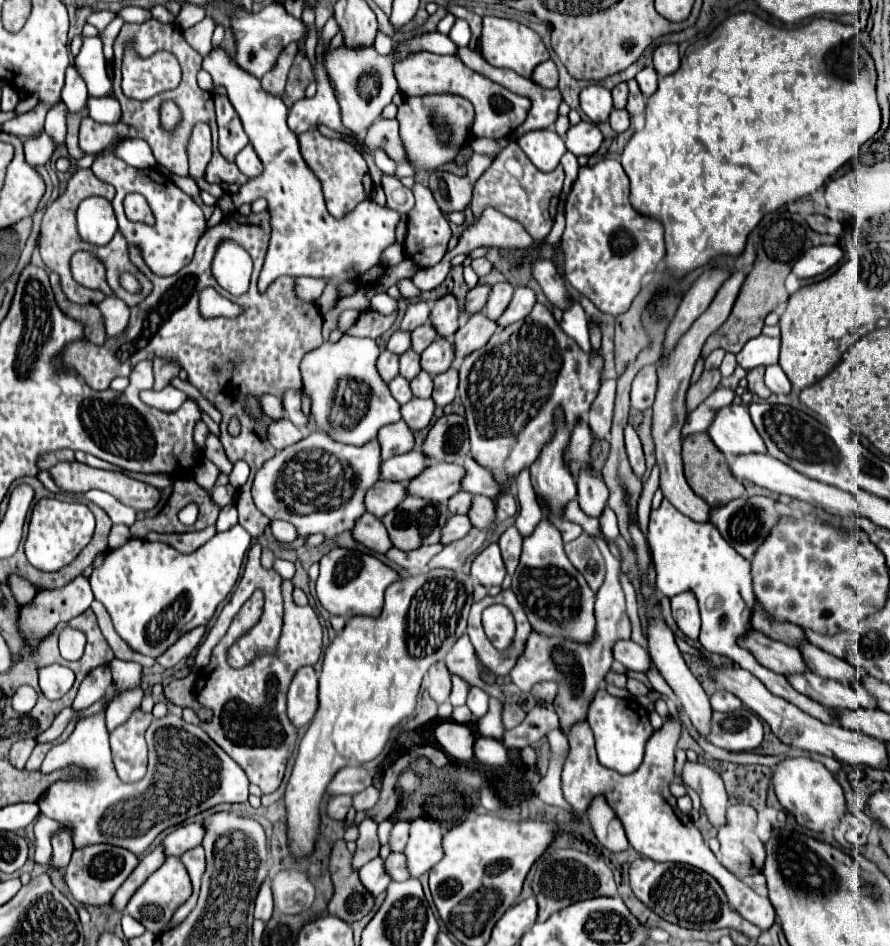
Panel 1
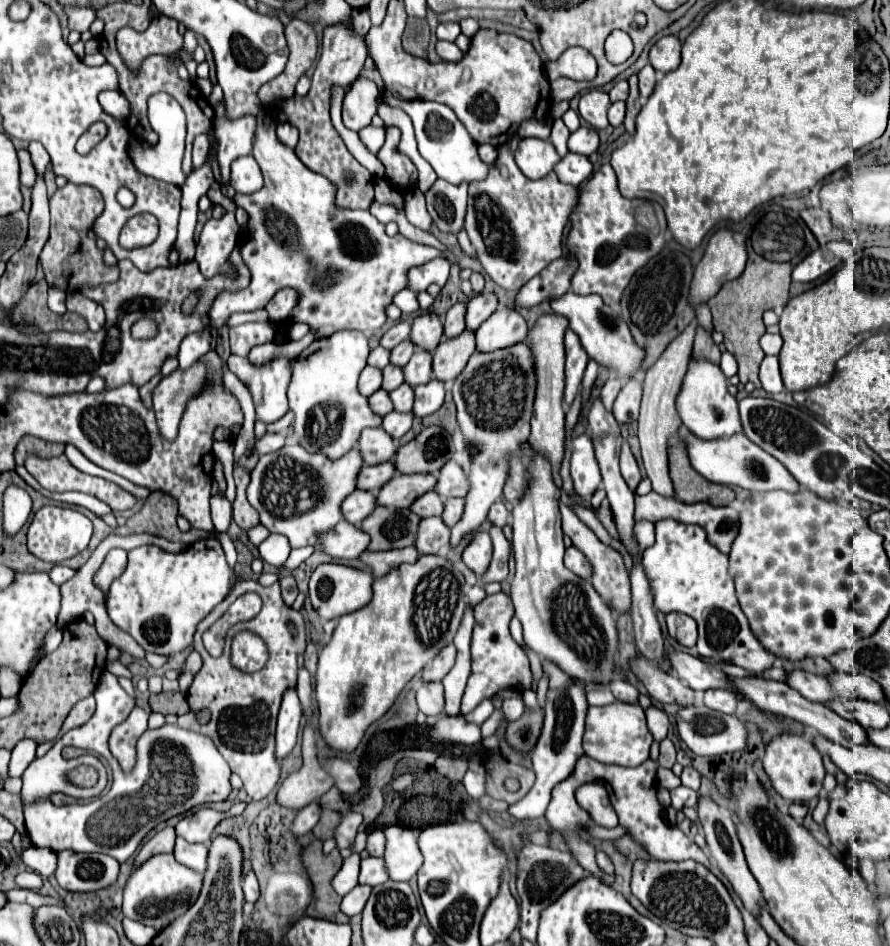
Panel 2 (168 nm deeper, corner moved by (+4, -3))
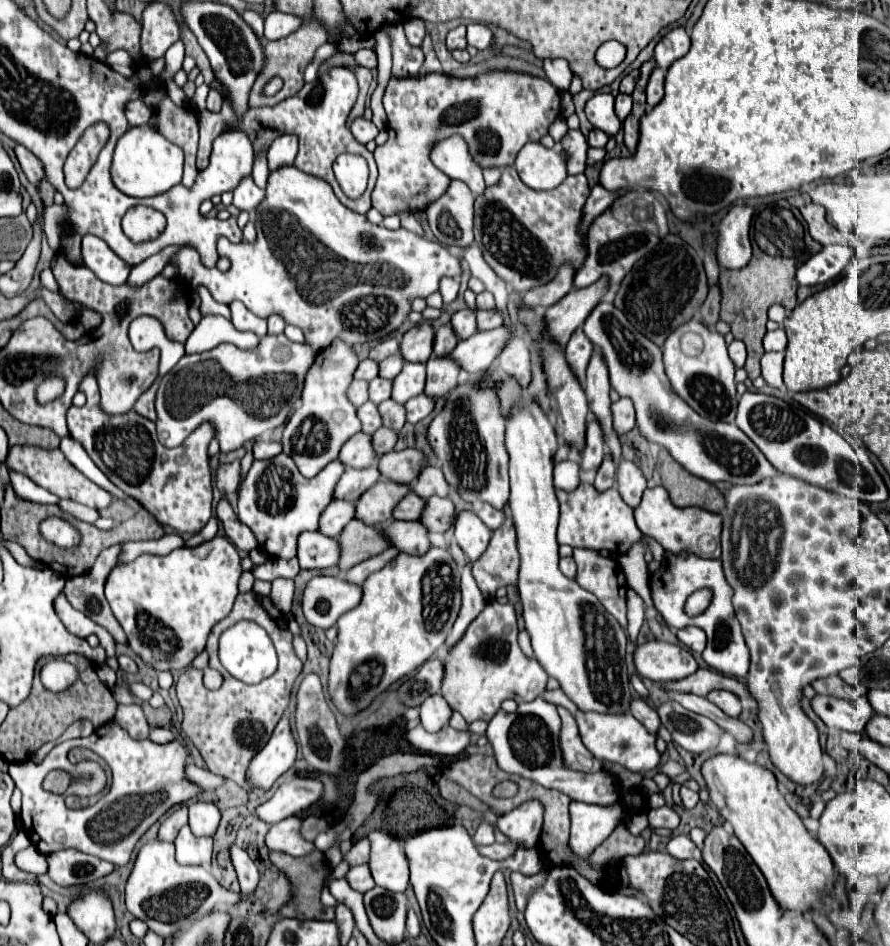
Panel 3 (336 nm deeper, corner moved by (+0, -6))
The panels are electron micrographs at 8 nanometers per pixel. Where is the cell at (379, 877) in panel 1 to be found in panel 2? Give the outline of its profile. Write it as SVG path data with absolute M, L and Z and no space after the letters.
M358 884L350 894L344 896L344 900L342 900L342 912L348 914L348 916L360 914L362 908L364 908L364 904L366 904L366 900L368 900L368 896L370 896L370 886Z

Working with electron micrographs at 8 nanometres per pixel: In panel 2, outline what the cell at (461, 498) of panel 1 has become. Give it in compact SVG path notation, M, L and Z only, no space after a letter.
M428 492L428 494L420 496L420 498L410 506L410 510L416 512L418 516L422 516L422 518L442 516L442 498L440 498L436 492Z

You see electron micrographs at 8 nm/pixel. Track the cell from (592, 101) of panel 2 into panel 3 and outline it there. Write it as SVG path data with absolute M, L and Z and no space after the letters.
M596 93L586 103L586 117L596 127L606 131L608 135L616 135L622 129L622 121L614 111L614 95Z

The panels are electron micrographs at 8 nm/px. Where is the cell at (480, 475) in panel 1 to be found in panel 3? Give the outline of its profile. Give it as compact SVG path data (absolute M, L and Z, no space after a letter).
M422 467L416 483L410 483L412 493L416 493L422 499L428 499L430 495L438 495L438 497L446 497L446 479L442 475L442 471L438 471L438 467Z

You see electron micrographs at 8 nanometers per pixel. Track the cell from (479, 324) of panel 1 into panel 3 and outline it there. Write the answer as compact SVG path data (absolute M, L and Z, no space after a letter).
M430 357L426 361L426 389L424 393L430 397L444 397L450 389L456 387L456 377L460 367L454 365L450 357Z

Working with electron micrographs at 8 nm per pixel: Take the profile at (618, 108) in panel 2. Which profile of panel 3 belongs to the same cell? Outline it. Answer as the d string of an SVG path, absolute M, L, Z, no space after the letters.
M620 93L620 95L616 97L616 111L618 111L618 117L620 117L620 119L626 119L628 113L632 111L632 95Z

